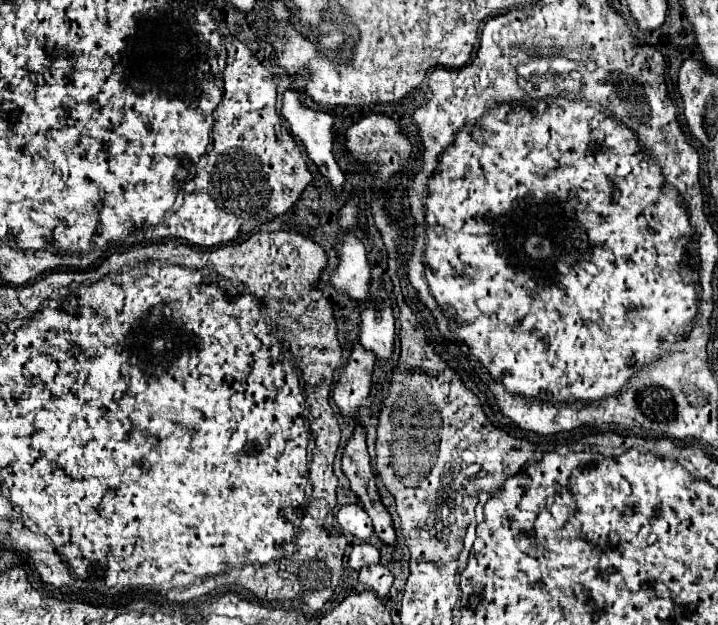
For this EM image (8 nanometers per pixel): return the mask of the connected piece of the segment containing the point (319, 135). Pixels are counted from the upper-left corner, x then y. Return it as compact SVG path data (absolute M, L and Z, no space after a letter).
M286 91L284 93L284 101L282 101L282 115L288 119L290 123L290 129L292 133L302 141L304 149L306 149L306 155L316 163L318 171L328 179L328 183L332 185L332 191L334 195L340 195L344 191L344 173L340 171L338 163L334 161L334 155L332 155L332 115L324 113L324 111L312 111L308 107L304 107L298 99L300 95L296 91Z

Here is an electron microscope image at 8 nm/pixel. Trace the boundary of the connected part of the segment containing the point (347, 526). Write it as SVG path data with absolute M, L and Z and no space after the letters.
M360 503L342 505L336 513L336 519L338 519L338 523L346 535L354 535L360 541L370 539L370 535L374 531L370 517Z

